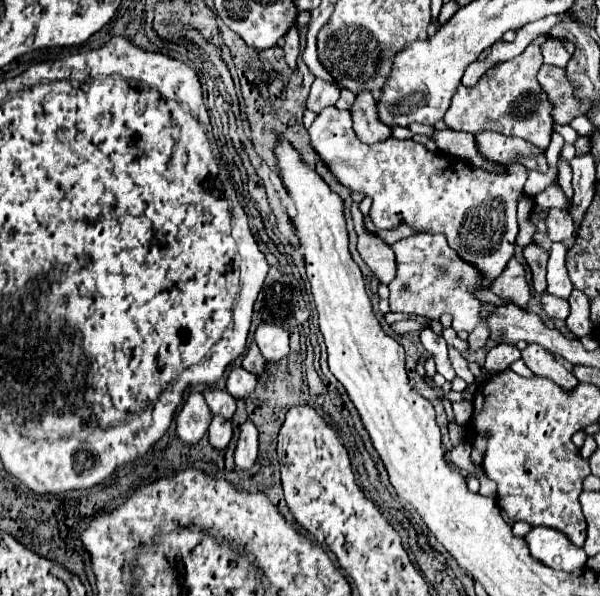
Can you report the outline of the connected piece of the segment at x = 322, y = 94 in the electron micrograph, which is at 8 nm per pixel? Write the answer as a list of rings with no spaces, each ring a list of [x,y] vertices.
[[[315,79],[307,99],[307,109],[319,113],[321,109],[335,105],[337,99],[339,99],[339,87],[331,87],[331,83],[323,83],[323,79]]]

